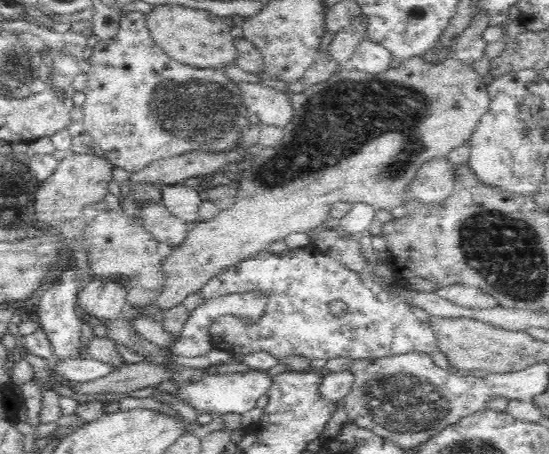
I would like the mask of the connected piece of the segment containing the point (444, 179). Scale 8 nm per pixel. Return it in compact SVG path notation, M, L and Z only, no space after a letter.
M441 155L426 161L418 169L411 192L419 202L440 203L452 195L455 181L456 166L448 155Z

